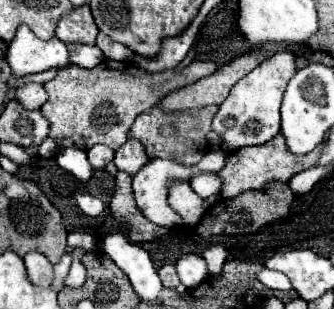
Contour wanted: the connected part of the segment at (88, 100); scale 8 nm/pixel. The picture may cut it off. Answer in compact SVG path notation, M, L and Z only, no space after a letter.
M103 60L95 68L71 64L69 68L61 68L53 80L43 84L49 100L41 106L41 112L49 120L49 136L55 138L59 148L77 146L81 150L89 150L95 144L107 144L109 148L117 150L121 144L125 144L129 128L141 112L153 108L165 94L211 76L215 70L215 62L205 60L193 60L183 70L155 74L145 72L129 62L115 60Z

